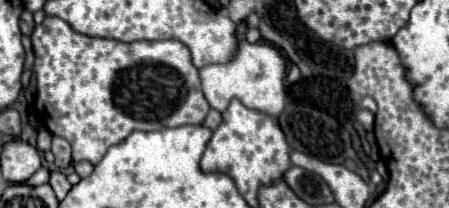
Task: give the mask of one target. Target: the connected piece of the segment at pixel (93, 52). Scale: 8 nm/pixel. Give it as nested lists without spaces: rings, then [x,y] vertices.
[[[45,16],[31,32],[31,42],[35,52],[33,70],[37,76],[37,118],[53,136],[61,136],[71,144],[75,162],[89,160],[97,164],[111,146],[121,144],[135,130],[151,132],[201,124],[209,112],[209,104],[201,92],[199,68],[193,64],[189,48],[179,40],[119,42],[111,38],[91,38],[75,32],[57,16]]]

